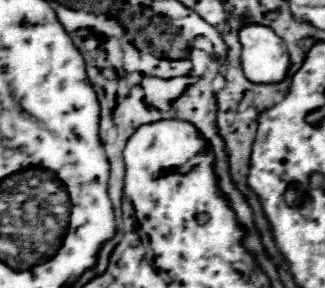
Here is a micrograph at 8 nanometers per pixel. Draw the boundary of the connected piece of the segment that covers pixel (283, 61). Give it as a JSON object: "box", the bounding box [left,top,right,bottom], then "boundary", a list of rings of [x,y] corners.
{"box":[238,23,290,83],"boundary":[[[248,23],[238,29],[242,45],[242,69],[254,83],[276,83],[286,77],[290,59],[284,41],[272,27]]]}

